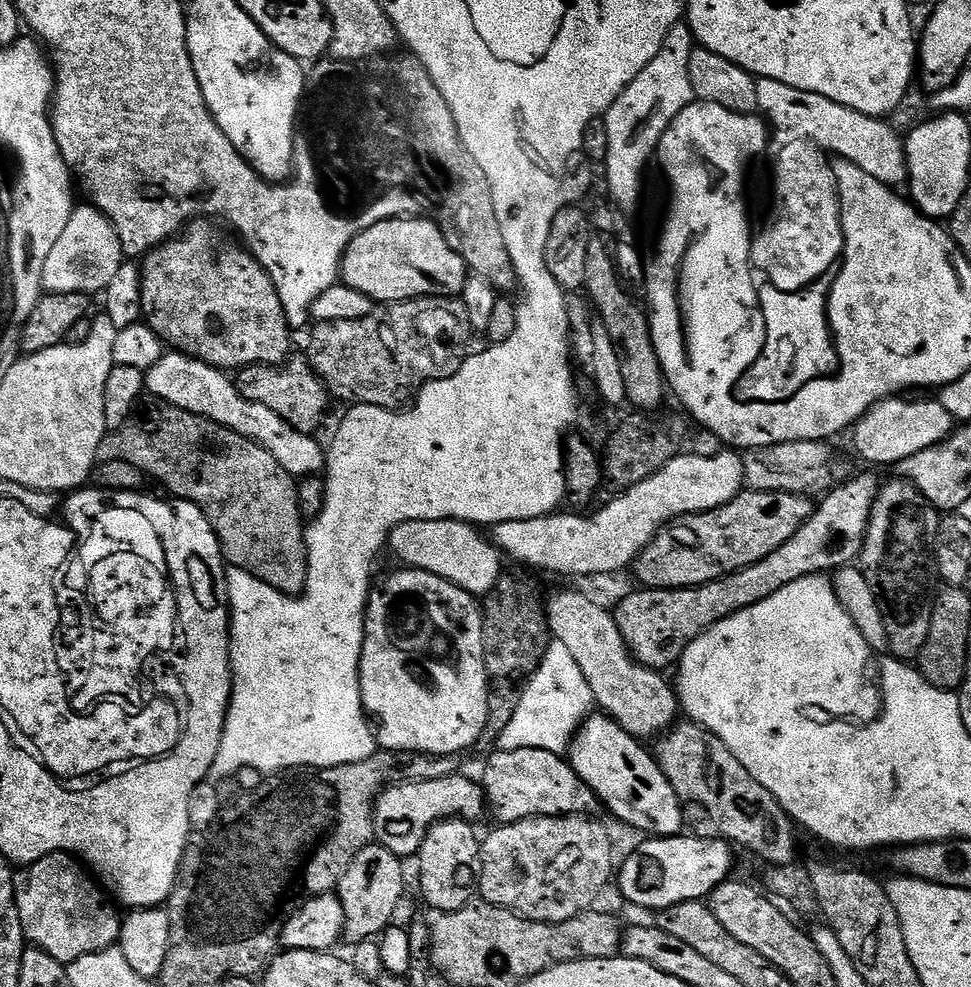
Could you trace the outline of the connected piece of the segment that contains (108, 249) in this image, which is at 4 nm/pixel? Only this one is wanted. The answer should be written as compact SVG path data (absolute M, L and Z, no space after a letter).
M73 207L70 222L66 222L66 230L62 230L62 236L58 242L54 242L54 250L50 250L44 267L40 270L40 284L45 293L103 293L121 275L120 263L125 263L126 257L120 249L116 228L99 208L87 207Z

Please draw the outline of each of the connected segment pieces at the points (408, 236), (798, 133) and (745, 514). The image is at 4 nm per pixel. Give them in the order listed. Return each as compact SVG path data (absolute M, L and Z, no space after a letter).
M405 218L403 220L383 220L369 224L366 230L356 233L340 261L340 276L349 288L366 294L374 302L385 305L409 299L408 268L441 284L448 292L460 294L464 284L470 279L470 269L459 252L448 245L448 239L440 231L435 219Z
M757 79L756 89L758 90L759 115L773 129L781 128L784 132L792 132L788 134L793 137L811 140L817 148L828 154L833 152L833 157L850 161L858 170L866 173L867 176L877 182L889 186L895 185L896 171L899 168L901 171L905 167L906 160L901 152L901 141L899 139L896 141L895 134L890 129L884 128L885 121L883 119L867 116L858 110L850 110L838 102L830 102L830 98L822 98L822 94L810 94L806 90L794 90L777 80Z
M741 491L728 504L709 512L698 512L679 517L671 524L660 529L647 546L641 550L634 561L636 576L644 588L697 588L699 584L708 584L729 572L737 572L754 562L762 562L782 542L786 542L806 522L812 513L814 504L807 496L795 496L789 492L754 492Z

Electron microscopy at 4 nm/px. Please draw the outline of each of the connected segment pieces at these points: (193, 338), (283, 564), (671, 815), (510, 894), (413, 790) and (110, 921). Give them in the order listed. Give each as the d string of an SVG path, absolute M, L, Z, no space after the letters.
M193 222L187 225L175 238L165 240L143 257L144 269L138 275L143 323L165 345L221 370L243 370L254 364L283 364L293 351L293 333L267 270L251 251L243 247L220 248L220 240L208 224L211 223Z
M156 406L160 408L144 408L128 417L128 422L123 424L121 428L111 429L105 435L103 442L98 446L98 454L96 455L99 463L104 462L128 462L130 466L134 466L145 477L157 480L162 487L165 488L169 497L178 500L189 500L192 504L197 504L202 510L202 514L206 514L206 518L212 523L212 529L216 532L216 537L220 543L220 551L223 559L227 561L231 567L246 570L259 583L267 584L269 588L278 590L286 596L299 596L304 590L305 574L308 573L307 549L304 546L304 529L305 521L300 521L300 500L296 497L297 481L288 475L286 470L282 470L282 466L278 466L278 462L274 462L274 458L268 453L261 444L257 444L248 439L247 436L240 436L233 432L231 428L222 428L212 420L203 420L201 416L195 416L189 412L183 412L177 408L169 408L167 406Z
M592 714L576 729L570 745L570 763L572 769L578 773L581 782L587 786L593 797L600 800L621 820L640 832L648 832L649 837L678 836L685 831L682 801L676 791L670 786L664 771L656 762L651 751L643 748L641 741L621 728L611 716L607 714Z
M577 814L574 816L531 816L530 818L526 818L525 820L519 820L518 822L514 822L513 824L500 824L496 826L496 829L493 830L492 833L489 834L488 837L483 837L481 846L480 846L480 862L478 865L478 896L483 903L492 904L495 908L505 908L507 912L512 912L515 916L522 916L525 920L536 920L540 924L557 924L558 922L566 922L570 918L574 918L575 916L581 916L586 911L589 911L593 907L592 899L595 898L596 895L600 892L600 887L603 886L604 883L608 880L608 875L613 875L614 872L614 864L612 868L612 848L608 845L608 840L604 837L604 828L600 824L591 824L590 821L584 820L583 815Z
M463 774L433 780L416 778L413 784L394 784L385 787L377 796L376 807L372 809L375 843L391 852L393 856L415 857L419 853L424 836L433 824L455 819L476 822L476 819L486 812L483 787Z
M55 852L50 854L38 862L27 865L23 872L24 877L21 880L19 877L15 881L14 895L18 918L24 931L24 939L31 947L44 951L50 958L54 958L63 966L67 966L86 954L94 954L104 948L113 947L119 941L122 923L121 913L116 913L108 905L109 897L101 891L97 881L69 853Z

